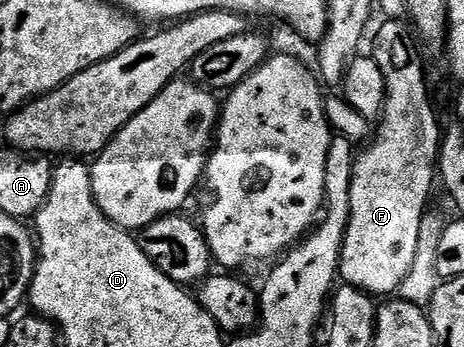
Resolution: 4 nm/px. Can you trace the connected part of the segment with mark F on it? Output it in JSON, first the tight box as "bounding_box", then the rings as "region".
{"bounding_box":[338,20,444,298],"region":[[[390,20],[387,24],[380,25],[374,36],[372,55],[376,66],[380,66],[380,74],[384,74],[386,101],[372,139],[368,146],[359,151],[363,152],[359,154],[354,169],[349,173],[352,190],[348,198],[352,202],[352,210],[342,243],[342,257],[338,263],[342,284],[350,284],[375,298],[393,297],[404,278],[408,278],[412,262],[416,262],[420,222],[428,210],[429,204],[426,203],[430,200],[430,191],[433,190],[434,184],[436,188],[438,149],[442,146],[444,135],[444,128],[438,125],[438,116],[434,113],[433,102],[430,101],[430,88],[426,85],[426,72],[422,69],[423,53],[416,43],[415,33],[403,24],[398,20]]]}

